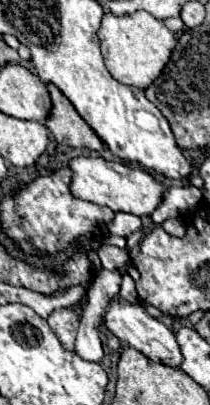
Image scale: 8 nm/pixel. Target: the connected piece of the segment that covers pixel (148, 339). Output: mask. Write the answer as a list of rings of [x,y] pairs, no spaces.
[[[112,300],[112,302],[106,306],[104,326],[106,326],[118,340],[128,342],[132,348],[140,350],[140,352],[142,352],[144,356],[148,356],[150,360],[162,362],[162,364],[168,364],[168,366],[176,366],[176,368],[180,366],[182,354],[180,354],[180,348],[178,348],[178,342],[176,342],[174,332],[168,330],[160,320],[156,320],[154,316],[150,316],[140,302],[128,304],[128,302],[122,302],[122,300]]]

